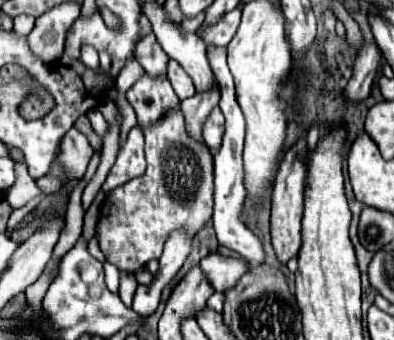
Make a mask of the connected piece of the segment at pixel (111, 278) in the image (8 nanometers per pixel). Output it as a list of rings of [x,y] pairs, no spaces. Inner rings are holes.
[[[107,261],[103,263],[103,267],[105,267],[105,283],[107,283],[107,289],[117,295],[117,291],[119,291],[119,269],[113,267]]]

